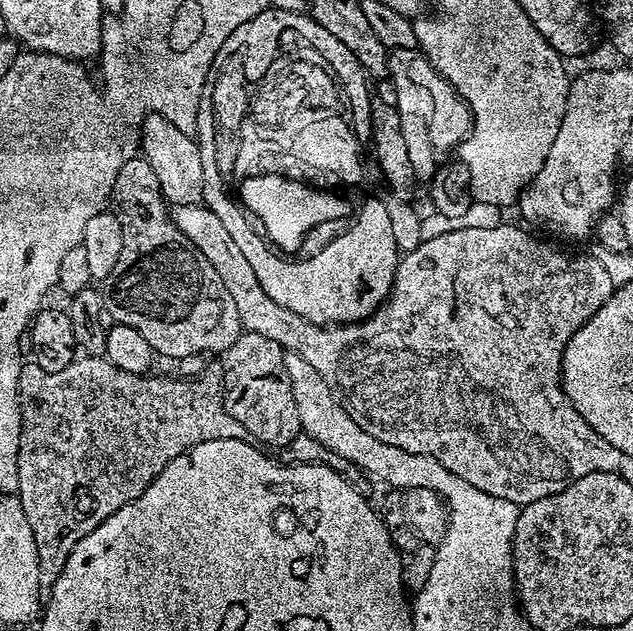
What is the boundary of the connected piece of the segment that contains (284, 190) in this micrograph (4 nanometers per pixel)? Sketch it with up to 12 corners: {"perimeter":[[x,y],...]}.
{"perimeter":[[277,175],[247,178],[242,205],[287,248],[351,208]]}

